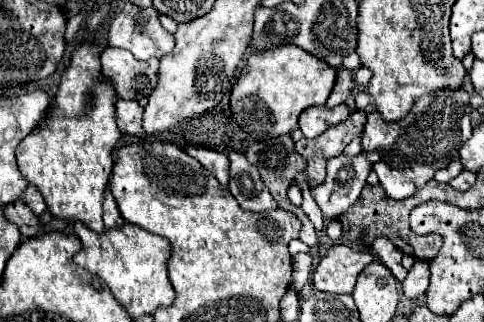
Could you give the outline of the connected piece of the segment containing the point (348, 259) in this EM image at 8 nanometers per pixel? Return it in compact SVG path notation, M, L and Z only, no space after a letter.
M335 245L319 261L313 273L313 285L327 293L351 293L359 273L377 257L371 251L353 249L347 245Z

